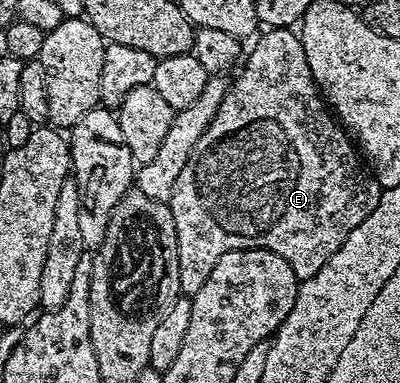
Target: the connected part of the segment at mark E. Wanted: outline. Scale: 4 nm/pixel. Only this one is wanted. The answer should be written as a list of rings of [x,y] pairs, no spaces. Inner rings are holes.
[[[267,28],[264,33],[264,36],[252,46],[251,53],[248,56],[246,53],[245,63],[242,65],[243,73],[236,78],[235,84],[233,80],[228,87],[214,122],[205,130],[205,134],[201,134],[201,138],[197,138],[197,146],[193,146],[193,154],[189,154],[185,170],[181,170],[181,175],[177,177],[177,186],[173,186],[169,207],[173,214],[173,222],[177,226],[179,290],[187,298],[195,296],[197,290],[205,286],[205,278],[213,274],[213,266],[217,266],[221,254],[233,250],[246,248],[273,250],[273,254],[281,254],[281,258],[285,258],[285,262],[293,266],[293,274],[301,282],[313,278],[313,274],[317,274],[317,270],[321,270],[321,266],[325,266],[325,262],[329,262],[329,258],[333,258],[333,254],[341,250],[345,238],[349,238],[351,231],[361,226],[361,222],[365,222],[365,218],[369,218],[369,214],[373,214],[373,210],[377,210],[379,205],[381,195],[379,184],[366,167],[363,169],[359,165],[361,156],[352,137],[344,131],[338,119],[329,111],[319,89],[315,87],[315,79],[309,70],[309,62],[305,58],[305,50],[298,35],[290,28]]]

